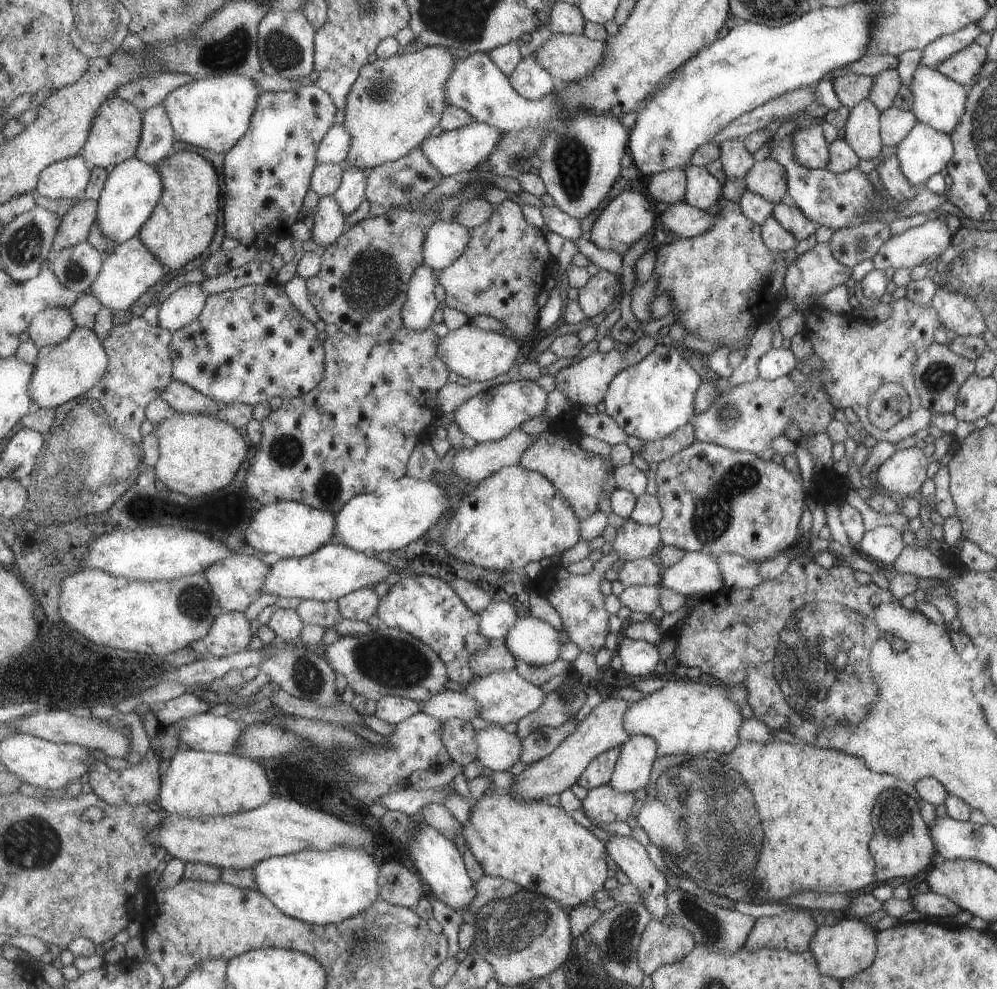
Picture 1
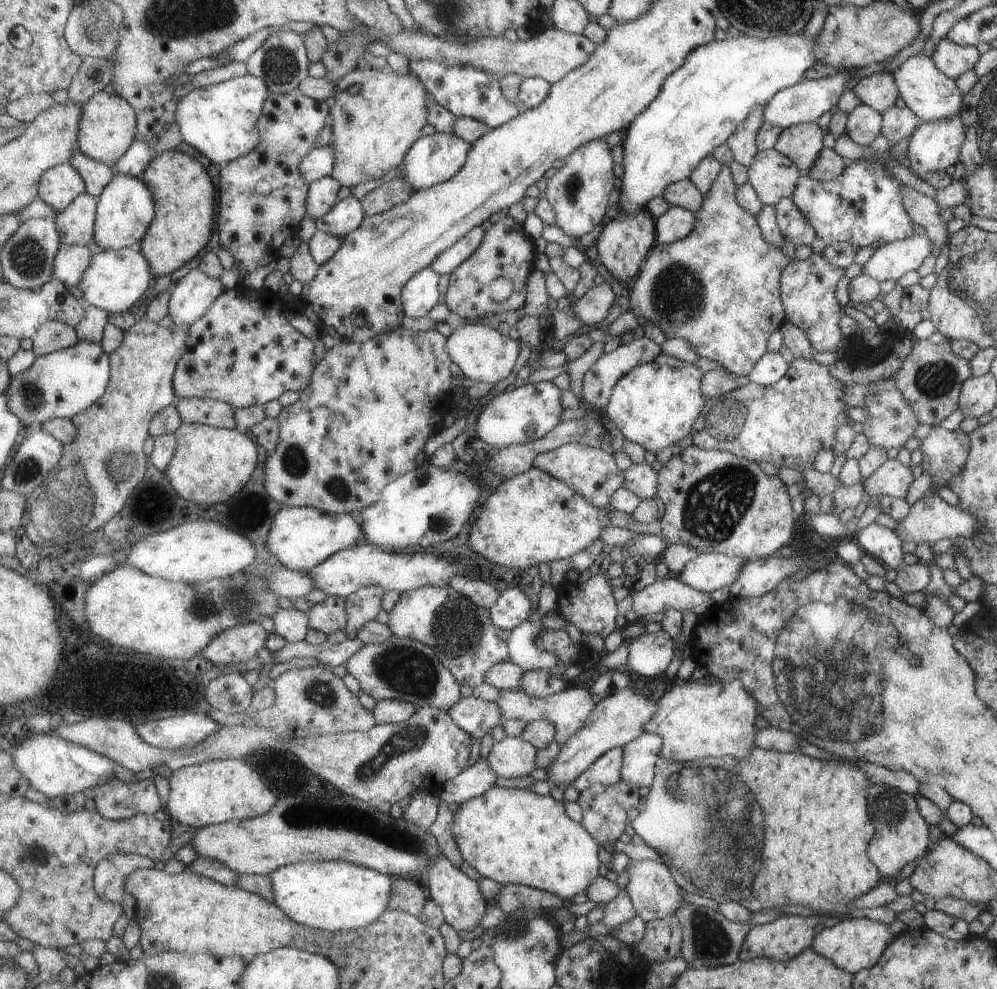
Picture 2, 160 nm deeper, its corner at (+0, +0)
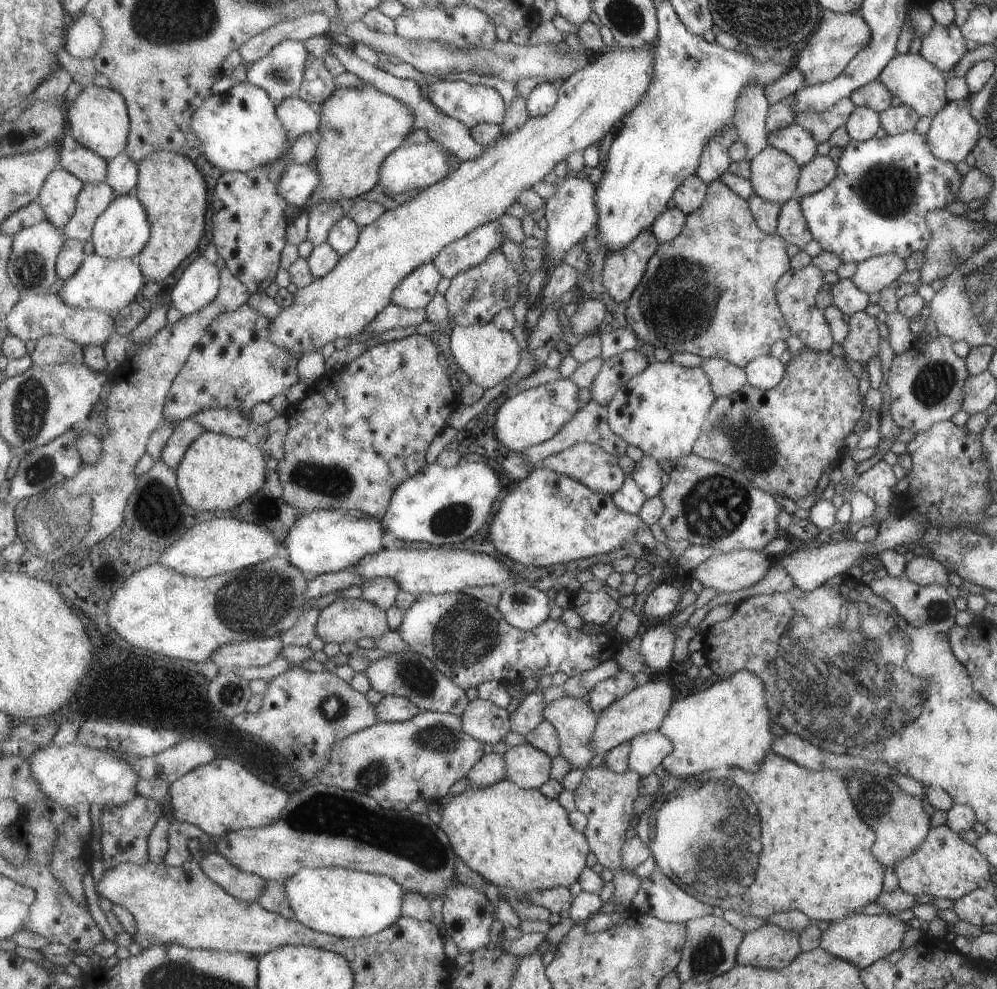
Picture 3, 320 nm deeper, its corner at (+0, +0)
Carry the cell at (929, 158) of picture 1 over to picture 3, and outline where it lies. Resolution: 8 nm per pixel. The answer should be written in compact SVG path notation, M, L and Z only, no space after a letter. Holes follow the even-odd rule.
M968 98L947 102L931 117L925 133L930 151L939 160L957 163L974 148L981 129L970 113Z

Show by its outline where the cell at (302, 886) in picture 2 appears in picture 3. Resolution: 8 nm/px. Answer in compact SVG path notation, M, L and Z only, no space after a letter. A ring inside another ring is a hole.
M305 867L286 882L295 920L314 931L336 937L370 937L396 923L403 915L407 891L394 878L347 867Z

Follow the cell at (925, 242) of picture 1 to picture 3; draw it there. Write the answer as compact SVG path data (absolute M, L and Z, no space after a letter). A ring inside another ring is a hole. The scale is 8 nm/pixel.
M883 253L858 262L850 277L852 285L868 295L887 287L905 271L905 261L897 255Z

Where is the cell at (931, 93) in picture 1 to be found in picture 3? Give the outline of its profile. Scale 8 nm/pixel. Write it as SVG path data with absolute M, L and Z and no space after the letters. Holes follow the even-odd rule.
M919 53L896 54L878 72L876 80L883 83L892 95L897 96L903 104L918 111L918 116L930 118L947 104L945 100L945 76L930 62L921 58Z

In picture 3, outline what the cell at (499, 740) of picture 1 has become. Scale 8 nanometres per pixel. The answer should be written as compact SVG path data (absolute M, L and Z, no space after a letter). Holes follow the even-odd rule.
M529 742L510 747L503 756L508 778L523 789L540 789L549 782L552 756Z

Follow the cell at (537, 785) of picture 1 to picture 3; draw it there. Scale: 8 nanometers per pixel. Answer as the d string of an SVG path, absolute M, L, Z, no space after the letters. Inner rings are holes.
M653 677L641 686L636 686L629 693L625 693L599 714L598 727L592 740L596 754L601 754L601 752L613 749L618 744L630 741L638 734L658 730L663 717L669 712L672 704L673 690L671 690L671 686L663 680L655 680Z

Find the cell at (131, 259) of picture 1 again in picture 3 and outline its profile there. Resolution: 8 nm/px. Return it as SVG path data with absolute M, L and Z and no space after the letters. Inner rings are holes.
M95 252L86 258L82 268L73 277L64 282L62 289L57 294L61 295L69 306L76 309L99 309L112 312L129 306L148 282L137 258L106 259Z

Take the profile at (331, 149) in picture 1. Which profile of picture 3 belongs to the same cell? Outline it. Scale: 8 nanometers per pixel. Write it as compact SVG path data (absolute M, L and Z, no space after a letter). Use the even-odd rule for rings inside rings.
M291 164L279 181L279 194L283 195L290 204L303 208L312 198L312 194L320 185L321 175L318 170L301 164Z

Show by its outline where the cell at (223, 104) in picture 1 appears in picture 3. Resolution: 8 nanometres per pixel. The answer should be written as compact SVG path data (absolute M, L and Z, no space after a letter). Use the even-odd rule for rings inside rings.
M247 81L238 84L225 94L211 95L211 98L208 98L195 112L192 125L202 142L200 151L205 153L207 158L224 172L249 172L270 163L272 166L272 162L282 159L290 148L287 144L288 132L279 118L274 99L264 88L259 88Z

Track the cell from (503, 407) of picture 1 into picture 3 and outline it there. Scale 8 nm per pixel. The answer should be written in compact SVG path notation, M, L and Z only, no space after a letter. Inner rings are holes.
M560 378L555 381L540 384L536 387L513 392L507 398L497 413L495 423L496 435L509 450L523 453L530 446L535 446L553 438L584 405L579 402L579 385L571 379Z

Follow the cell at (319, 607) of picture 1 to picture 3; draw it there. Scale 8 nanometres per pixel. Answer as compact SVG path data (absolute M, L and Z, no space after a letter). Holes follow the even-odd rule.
M337 598L327 605L320 614L317 625L318 635L325 642L335 642L341 646L344 642L361 640L370 636L379 639L385 633L391 631L387 624L387 614L382 608L372 602L363 599L341 599Z

